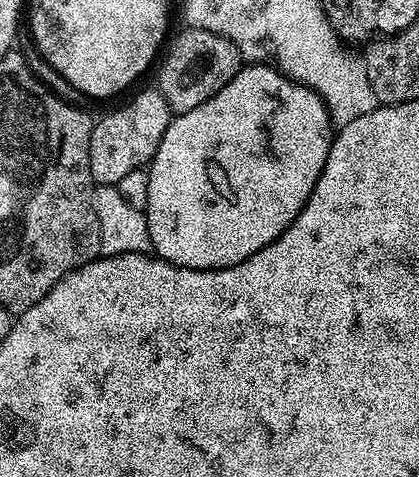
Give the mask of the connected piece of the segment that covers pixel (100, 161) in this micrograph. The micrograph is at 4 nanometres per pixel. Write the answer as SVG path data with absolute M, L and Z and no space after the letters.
M156 88L141 90L126 106L103 115L101 119L98 117L93 123L89 145L94 183L99 186L116 186L130 172L146 169L153 161L159 140L163 140L163 132L167 132L170 121L171 111L167 100Z

